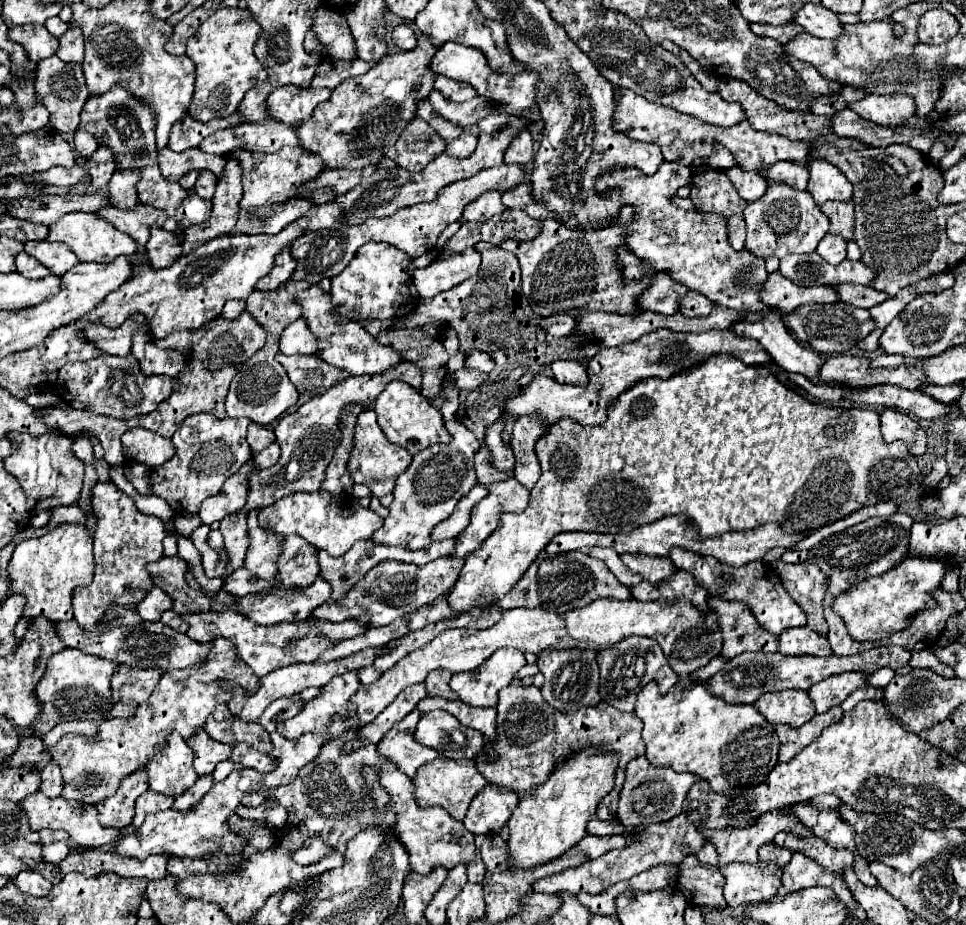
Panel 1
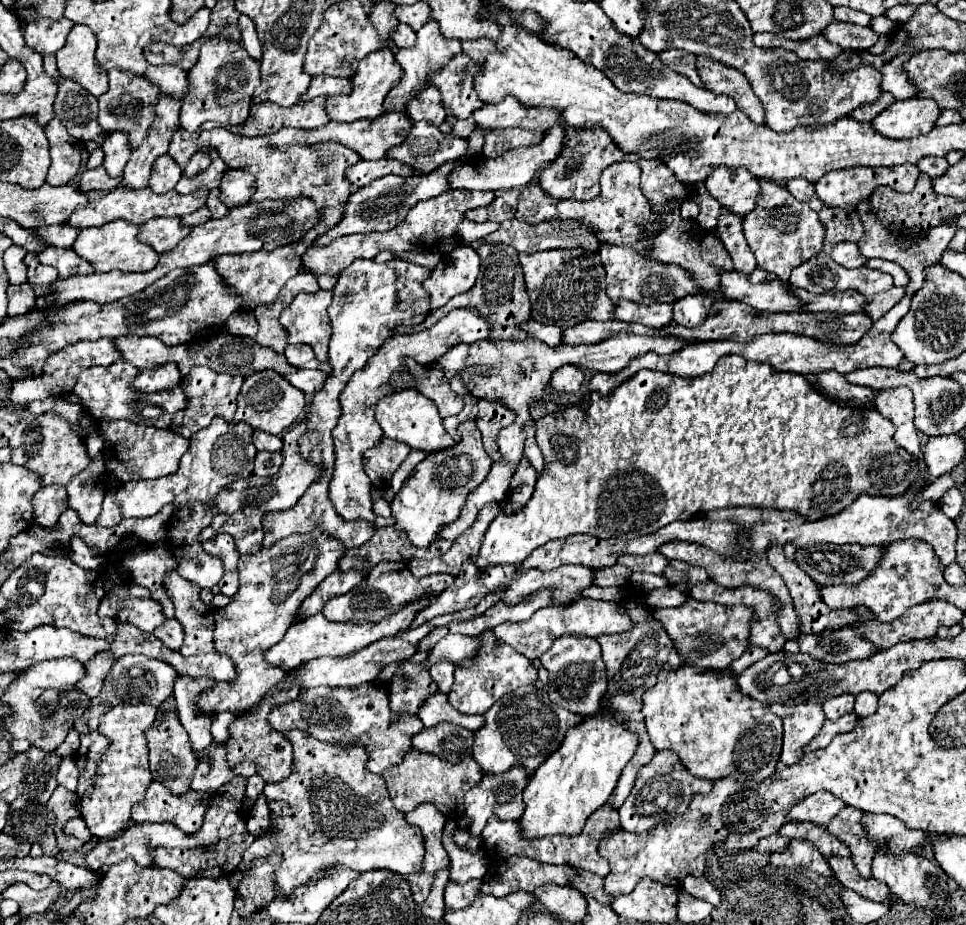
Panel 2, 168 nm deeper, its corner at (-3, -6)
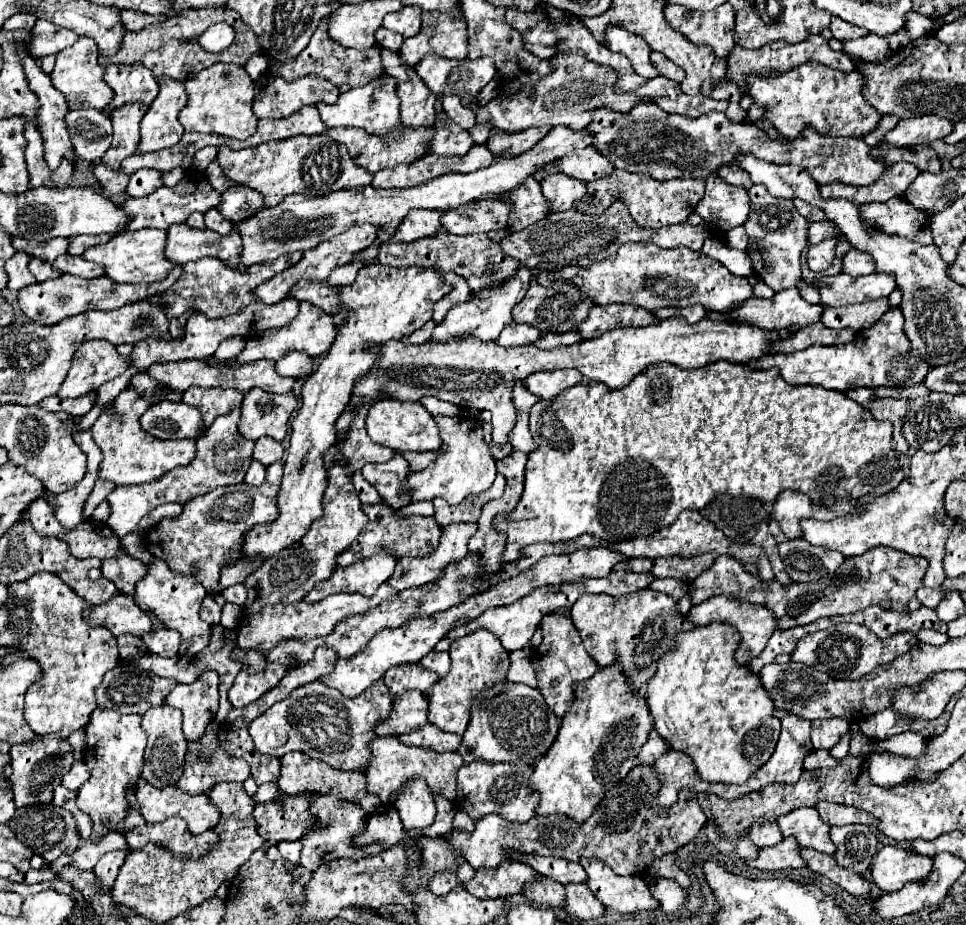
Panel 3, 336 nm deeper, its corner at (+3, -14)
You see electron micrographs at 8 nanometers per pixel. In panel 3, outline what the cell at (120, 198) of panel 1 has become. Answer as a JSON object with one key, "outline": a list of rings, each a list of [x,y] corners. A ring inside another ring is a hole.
{"outline":[[[168,77],[158,79],[160,93],[140,123],[140,143],[136,153],[160,151],[176,145],[184,133],[178,113],[186,105],[184,83]]]}

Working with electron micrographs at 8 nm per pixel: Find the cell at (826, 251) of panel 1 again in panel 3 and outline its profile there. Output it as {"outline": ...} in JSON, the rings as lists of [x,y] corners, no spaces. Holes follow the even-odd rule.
{"outline":[[[852,247],[842,259],[842,273],[848,273],[848,275],[854,275],[854,277],[870,275],[870,273],[874,273],[874,261],[868,253]]]}

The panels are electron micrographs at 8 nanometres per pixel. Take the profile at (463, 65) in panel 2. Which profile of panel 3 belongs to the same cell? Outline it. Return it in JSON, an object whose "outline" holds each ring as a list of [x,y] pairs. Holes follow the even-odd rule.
{"outline":[[[428,55],[420,61],[416,73],[424,81],[424,85],[438,97],[456,95],[464,99],[466,95],[470,95],[474,101],[470,111],[476,113],[478,93],[496,75],[496,67],[492,65],[492,59],[452,61],[438,55]]]}

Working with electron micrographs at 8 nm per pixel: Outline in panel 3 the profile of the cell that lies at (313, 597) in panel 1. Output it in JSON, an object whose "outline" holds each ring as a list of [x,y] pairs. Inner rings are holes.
{"outline":[[[378,553],[370,559],[358,561],[350,567],[336,567],[332,577],[320,581],[312,587],[312,591],[304,597],[306,603],[316,603],[332,593],[362,593],[374,595],[376,589],[388,581],[396,567],[396,557],[388,553]]]}

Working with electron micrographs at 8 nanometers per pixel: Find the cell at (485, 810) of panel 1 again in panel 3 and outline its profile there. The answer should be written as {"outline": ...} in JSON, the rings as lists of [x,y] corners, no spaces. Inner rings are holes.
{"outline":[[[472,761],[468,765],[462,765],[458,771],[458,795],[456,803],[468,813],[472,821],[482,819],[488,813],[502,815],[508,821],[514,823],[526,823],[528,819],[534,817],[534,807],[538,805],[538,795],[528,789],[532,767],[524,763],[484,763],[484,761]]]}

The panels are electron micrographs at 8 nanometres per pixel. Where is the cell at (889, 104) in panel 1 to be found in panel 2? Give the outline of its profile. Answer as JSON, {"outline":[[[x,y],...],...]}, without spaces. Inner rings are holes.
{"outline":[[[912,97],[906,101],[896,101],[894,107],[882,111],[872,125],[886,137],[910,139],[932,131],[940,113],[942,109],[932,99]]]}

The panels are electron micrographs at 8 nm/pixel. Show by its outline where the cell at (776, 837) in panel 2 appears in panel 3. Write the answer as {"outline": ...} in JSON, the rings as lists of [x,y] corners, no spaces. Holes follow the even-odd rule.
{"outline":[[[766,823],[766,825],[754,825],[752,831],[748,833],[752,843],[758,847],[758,849],[764,849],[764,847],[774,847],[774,843],[780,843],[782,841],[782,835],[780,835],[780,829],[776,823]]]}

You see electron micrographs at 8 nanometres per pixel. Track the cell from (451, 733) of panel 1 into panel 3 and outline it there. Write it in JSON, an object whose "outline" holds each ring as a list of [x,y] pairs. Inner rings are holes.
{"outline":[[[426,725],[418,731],[412,731],[408,735],[398,737],[404,745],[416,745],[424,749],[432,749],[436,753],[454,753],[458,751],[462,737],[454,733],[444,733],[442,729],[436,729],[434,725]]]}

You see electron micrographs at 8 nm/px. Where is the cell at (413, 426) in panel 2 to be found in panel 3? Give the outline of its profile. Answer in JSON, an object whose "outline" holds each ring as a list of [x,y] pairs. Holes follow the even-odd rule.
{"outline":[[[384,399],[384,401],[374,403],[368,411],[368,417],[366,417],[366,431],[368,431],[370,439],[374,439],[380,445],[392,447],[398,453],[404,453],[404,451],[438,451],[442,445],[434,417],[418,401]]]}

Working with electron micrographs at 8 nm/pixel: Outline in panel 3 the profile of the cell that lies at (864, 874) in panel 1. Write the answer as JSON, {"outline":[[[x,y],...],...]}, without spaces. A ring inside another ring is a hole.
{"outline":[[[854,823],[844,827],[832,827],[830,837],[836,845],[834,857],[840,867],[862,875],[872,865],[878,841],[870,825]]]}

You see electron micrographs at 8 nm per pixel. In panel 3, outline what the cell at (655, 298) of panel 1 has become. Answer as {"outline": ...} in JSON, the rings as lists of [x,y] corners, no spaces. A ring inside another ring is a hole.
{"outline":[[[594,305],[588,319],[576,327],[576,331],[582,333],[584,339],[600,337],[606,331],[618,329],[618,327],[644,327],[660,323],[654,313],[648,313],[640,307],[632,305]]]}

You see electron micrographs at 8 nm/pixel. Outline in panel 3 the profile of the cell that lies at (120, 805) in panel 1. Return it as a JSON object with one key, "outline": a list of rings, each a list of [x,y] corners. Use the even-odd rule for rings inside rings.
{"outline":[[[96,709],[86,727],[86,763],[90,771],[88,783],[78,789],[76,805],[88,813],[96,835],[114,831],[126,817],[128,791],[136,787],[142,771],[142,755],[146,747],[146,733],[140,727],[140,715],[122,715],[114,709]]]}

